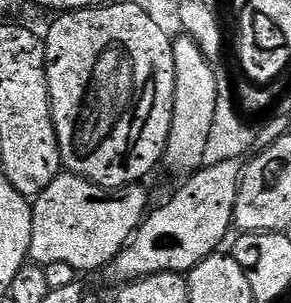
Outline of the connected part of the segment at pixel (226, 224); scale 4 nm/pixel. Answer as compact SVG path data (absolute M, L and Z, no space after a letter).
M231 159L230 161L218 161L218 165L205 165L198 171L192 172L183 180L184 183L160 208L149 210L144 216L144 222L140 224L140 227L136 231L135 235L125 243L124 247L119 251L117 255L112 258L111 263L106 268L106 274L108 279L112 283L120 283L119 285L127 285L130 283L137 283L139 279L145 279L151 275L157 275L158 273L174 273L175 275L184 275L187 272L192 271L195 267L202 262L206 257L217 254L221 250L220 242L228 235L228 230L233 230L234 227L234 205L238 201L238 189L240 188L240 180L244 177L245 164L238 159Z

